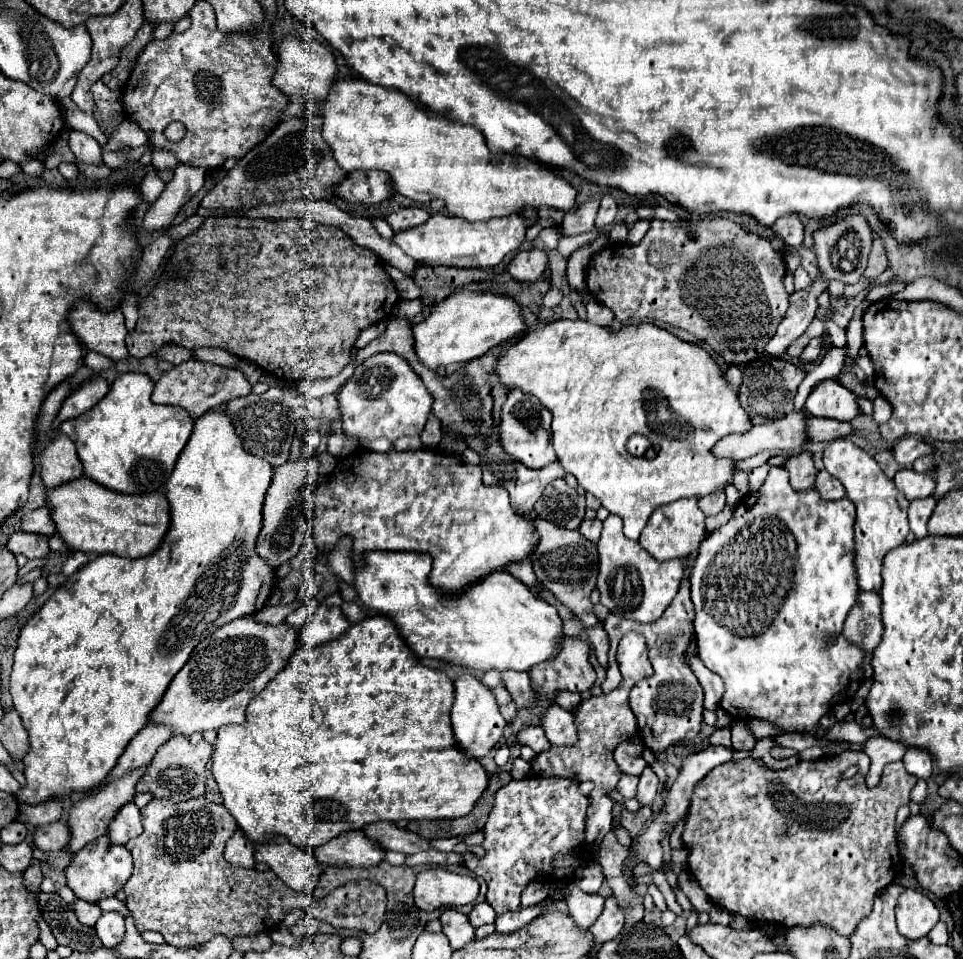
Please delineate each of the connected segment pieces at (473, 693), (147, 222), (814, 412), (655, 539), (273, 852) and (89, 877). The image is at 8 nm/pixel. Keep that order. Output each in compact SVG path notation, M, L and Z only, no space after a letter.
M462 675L456 679L454 685L456 685L456 701L454 701L450 717L452 717L452 731L454 731L456 747L468 757L480 761L502 739L506 721L500 715L500 709L492 691L486 685L482 685L478 679L474 679L472 675Z
M178 163L172 181L164 187L162 195L148 209L144 217L144 229L156 231L156 229L168 227L174 221L180 207L202 189L204 175L206 175L206 169L202 167Z
M824 381L808 395L806 411L812 417L852 421L860 413L860 407L856 395L850 389L838 381Z
M682 499L674 501L670 505L662 505L662 509L656 509L646 523L646 529L640 535L640 545L656 559L656 561L670 561L670 559L682 559L688 557L702 539L706 537L704 529L704 513L698 507L698 499Z
M276 837L266 845L256 845L256 861L268 863L270 869L294 891L312 895L318 887L322 867L312 849L290 845L286 837Z
M106 835L98 837L98 841L92 841L86 845L78 857L72 857L72 863L66 869L66 881L68 887L76 893L82 901L100 901L104 897L116 895L126 881L132 875L132 855L124 845L114 845Z

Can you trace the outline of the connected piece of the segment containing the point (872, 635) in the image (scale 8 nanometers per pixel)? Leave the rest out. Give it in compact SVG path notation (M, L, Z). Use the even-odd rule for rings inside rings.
M860 591L858 601L854 603L854 607L850 609L844 621L842 635L868 655L866 661L862 661L864 679L872 679L874 675L870 665L872 661L870 655L882 641L882 633L884 633L884 625L880 619L880 595L874 591Z

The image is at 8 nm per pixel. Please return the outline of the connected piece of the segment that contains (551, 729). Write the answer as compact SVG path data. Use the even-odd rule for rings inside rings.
M552 705L544 715L544 733L552 745L574 745L576 729L572 713Z

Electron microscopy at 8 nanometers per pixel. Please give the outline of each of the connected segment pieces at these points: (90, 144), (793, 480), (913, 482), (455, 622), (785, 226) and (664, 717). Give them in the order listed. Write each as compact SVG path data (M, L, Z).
M70 131L70 137L68 137L68 145L70 145L70 151L76 155L76 159L80 161L86 161L86 163L100 163L102 161L102 151L100 151L100 145L96 143L94 137L82 133L82 131Z
M802 451L798 455L792 455L788 463L784 465L790 473L790 485L798 491L814 487L816 481L816 467L812 461L812 455L808 451Z
M902 469L896 473L894 477L894 483L896 487L904 493L904 497L908 501L914 501L914 499L926 499L932 495L936 483L932 479L932 475L928 473L918 473L914 469Z
M372 551L364 555L364 567L356 573L354 589L364 605L380 609L398 627L404 641L420 657L440 659L452 665L462 665L466 669L478 671L528 671L532 665L550 661L560 653L560 639L564 637L562 619L558 611L546 603L540 595L532 593L522 581L512 577L508 571L498 571L488 575L484 581L474 583L460 597L442 597L434 593L428 583L428 573L432 569L432 559L426 553L398 553L398 551Z
M786 215L786 217L780 217L772 229L776 231L778 237L782 237L782 241L786 245L792 245L792 247L800 247L802 241L804 241L804 225L800 221L798 215Z
M684 569L684 577L682 577L682 585L678 595L674 597L674 601L670 603L670 607L666 609L666 613L654 621L654 623L636 623L636 621L628 621L622 619L614 613L610 613L604 619L604 629L610 637L610 651L608 651L608 667L606 669L606 679L601 685L604 693L609 693L620 685L622 681L621 673L617 678L617 670L619 670L616 662L616 647L618 641L628 633L628 631L636 631L642 633L648 641L650 647L650 661L654 665L654 675L642 679L640 683L636 683L630 691L630 709L634 711L636 719L638 719L638 733L644 739L644 743L652 749L652 751L664 751L668 745L672 743L682 743L688 739L694 739L700 731L700 723L702 723L702 701L704 701L704 691L698 683L698 679L694 677L694 673L690 671L684 653L686 647L692 639L692 629L694 629L694 605L690 601L690 581L688 581L688 569Z

